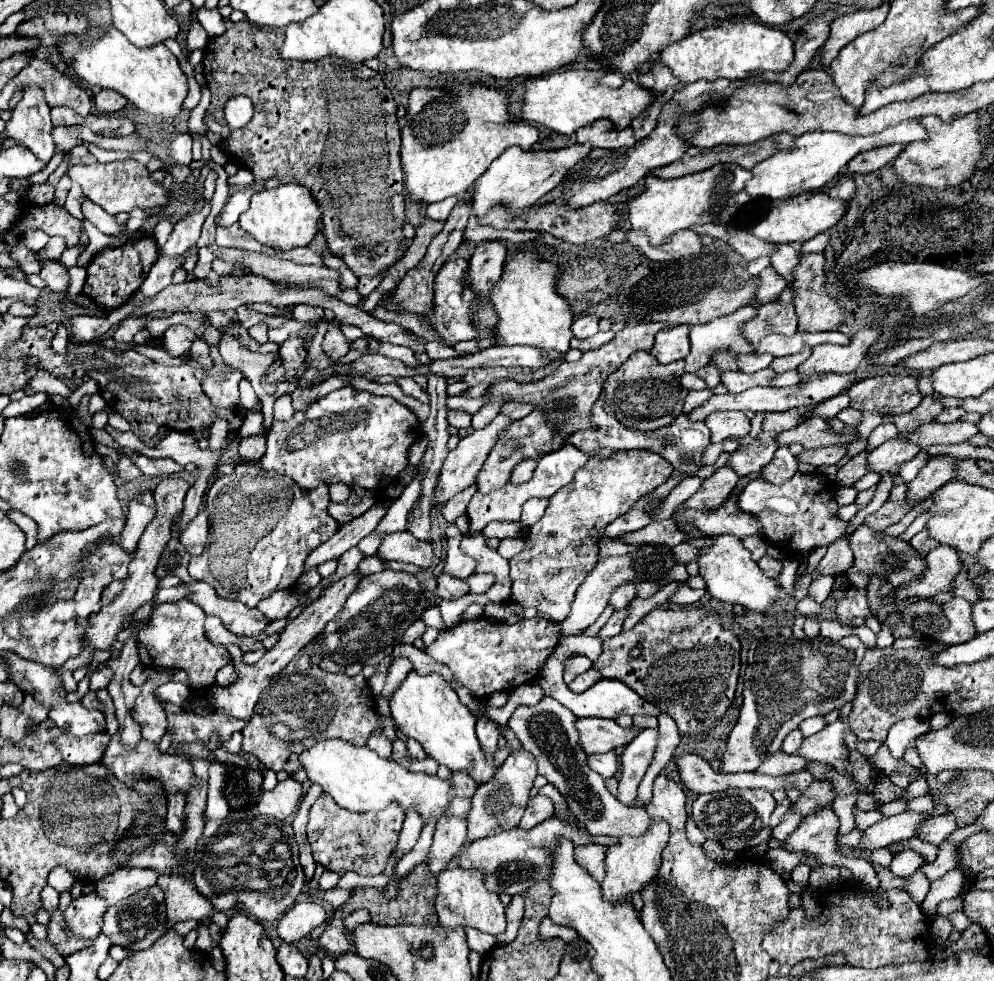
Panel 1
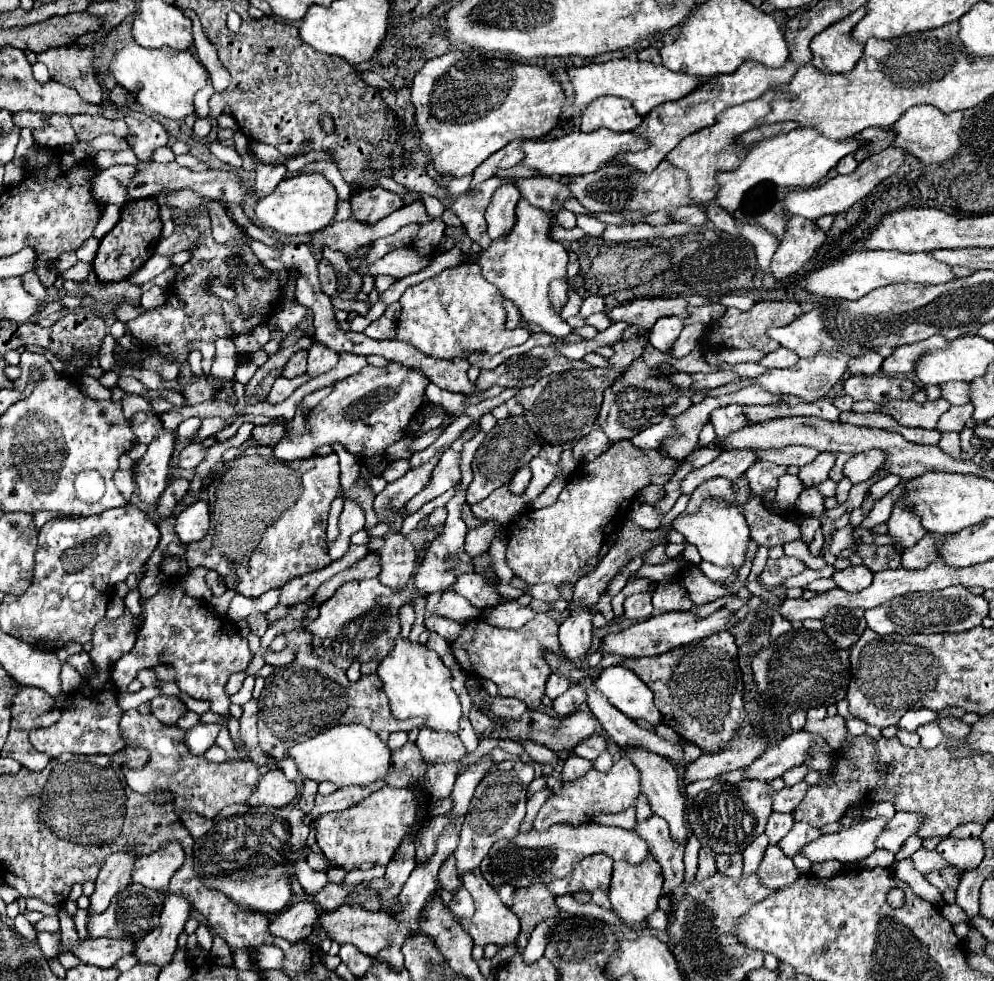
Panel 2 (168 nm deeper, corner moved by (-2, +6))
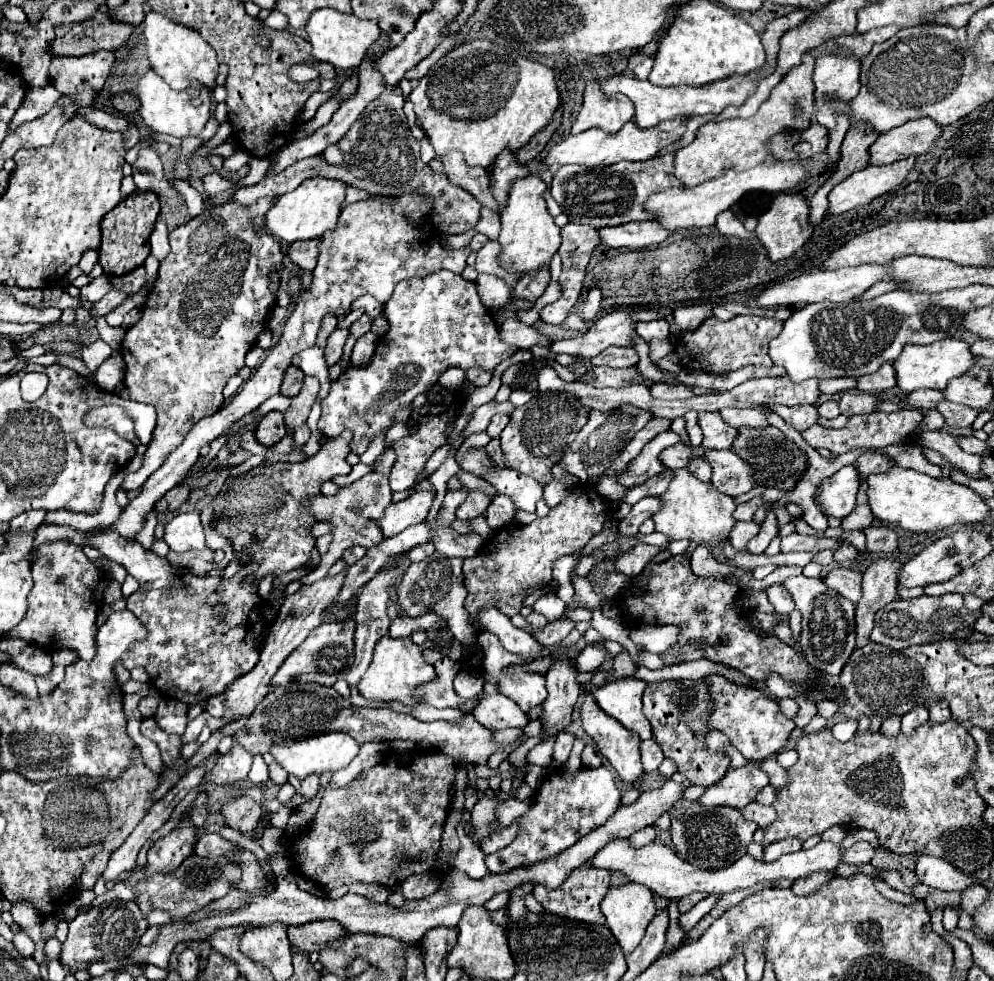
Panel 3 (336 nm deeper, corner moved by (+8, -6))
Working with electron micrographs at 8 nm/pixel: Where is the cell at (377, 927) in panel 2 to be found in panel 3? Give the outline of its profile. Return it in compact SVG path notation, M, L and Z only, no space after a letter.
M315 920L301 926L289 926L287 936L291 946L303 952L315 952L315 950L321 950L325 944L339 946L341 940L345 938L345 930L339 922Z

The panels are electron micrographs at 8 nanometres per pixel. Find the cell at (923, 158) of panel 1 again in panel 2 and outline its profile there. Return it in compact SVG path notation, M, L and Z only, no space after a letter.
M913 106L909 108L895 124L895 148L903 148L907 154L913 154L923 164L943 164L951 160L961 148L961 120L963 112L943 114L935 106Z

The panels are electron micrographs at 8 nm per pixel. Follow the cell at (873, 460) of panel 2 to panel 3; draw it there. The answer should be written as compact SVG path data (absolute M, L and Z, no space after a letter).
M843 466L839 472L819 484L817 492L813 494L813 500L825 510L827 516L845 518L855 508L857 490L859 482L855 466Z

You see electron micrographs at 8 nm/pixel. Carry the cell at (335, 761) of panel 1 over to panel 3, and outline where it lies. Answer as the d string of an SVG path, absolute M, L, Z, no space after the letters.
M329 732L329 734L319 734L319 736L309 736L309 738L301 738L295 740L291 746L271 746L269 754L275 758L275 762L279 762L289 774L297 776L297 778L305 778L309 774L323 774L327 770L341 770L345 768L359 752L357 742L343 732Z

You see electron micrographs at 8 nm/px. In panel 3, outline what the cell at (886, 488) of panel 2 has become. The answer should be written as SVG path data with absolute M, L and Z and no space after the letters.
M868 503L856 505L854 510L841 520L844 530L862 530L872 523L874 517Z

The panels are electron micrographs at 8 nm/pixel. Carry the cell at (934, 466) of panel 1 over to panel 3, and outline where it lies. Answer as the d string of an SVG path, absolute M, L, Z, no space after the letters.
M879 558L871 562L863 574L863 596L857 602L855 614L855 632L857 648L871 642L869 634L875 626L875 614L891 600L897 598L897 572L901 568L899 558Z

